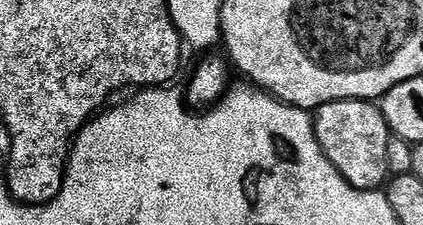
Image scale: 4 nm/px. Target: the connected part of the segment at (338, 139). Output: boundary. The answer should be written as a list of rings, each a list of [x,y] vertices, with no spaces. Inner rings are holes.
[[[335,99],[319,104],[314,111],[314,130],[318,145],[324,150],[329,164],[336,167],[341,177],[350,185],[363,191],[378,191],[389,182],[388,166],[392,163],[394,136],[388,128],[383,110],[375,102],[366,99]]]

